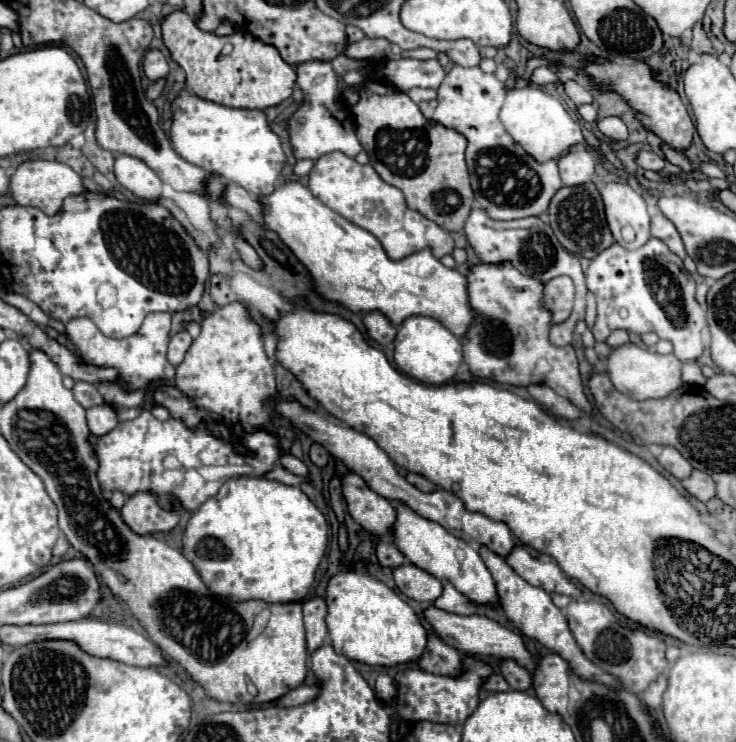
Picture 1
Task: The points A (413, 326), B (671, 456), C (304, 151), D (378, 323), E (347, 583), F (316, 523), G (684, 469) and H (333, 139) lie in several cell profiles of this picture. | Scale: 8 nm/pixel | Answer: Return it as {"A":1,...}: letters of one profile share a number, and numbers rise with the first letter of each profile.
{"A":1,"B":2,"C":3,"D":4,"E":5,"F":6,"G":2,"H":3}

